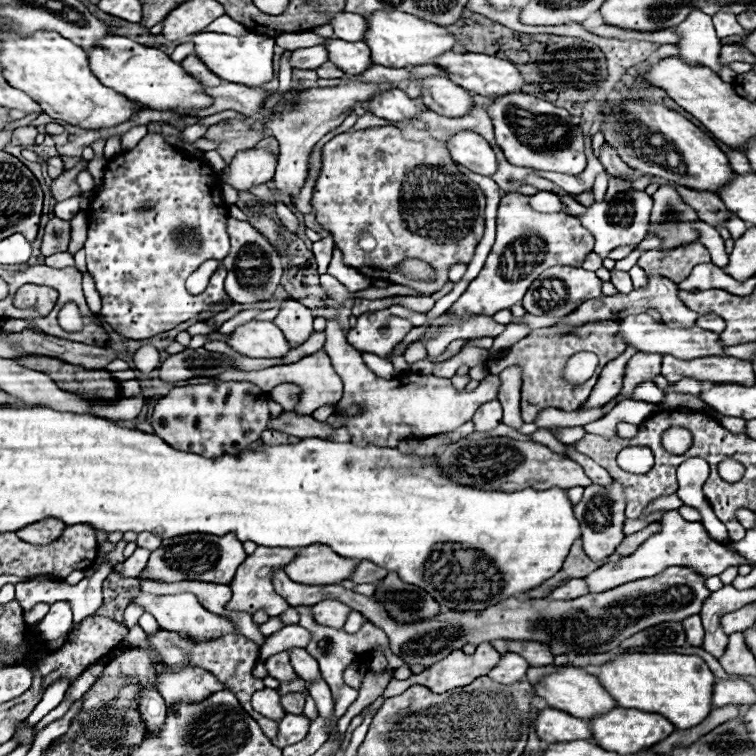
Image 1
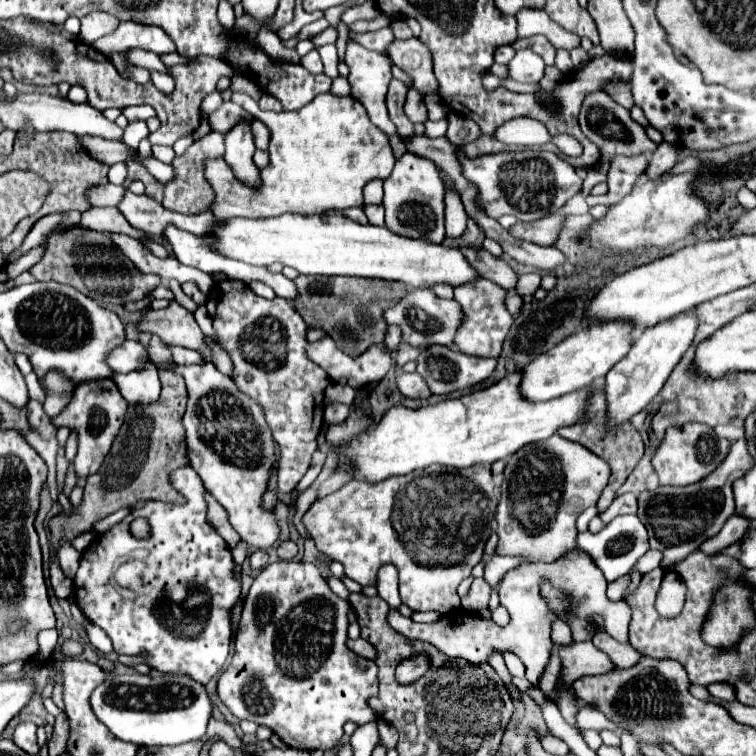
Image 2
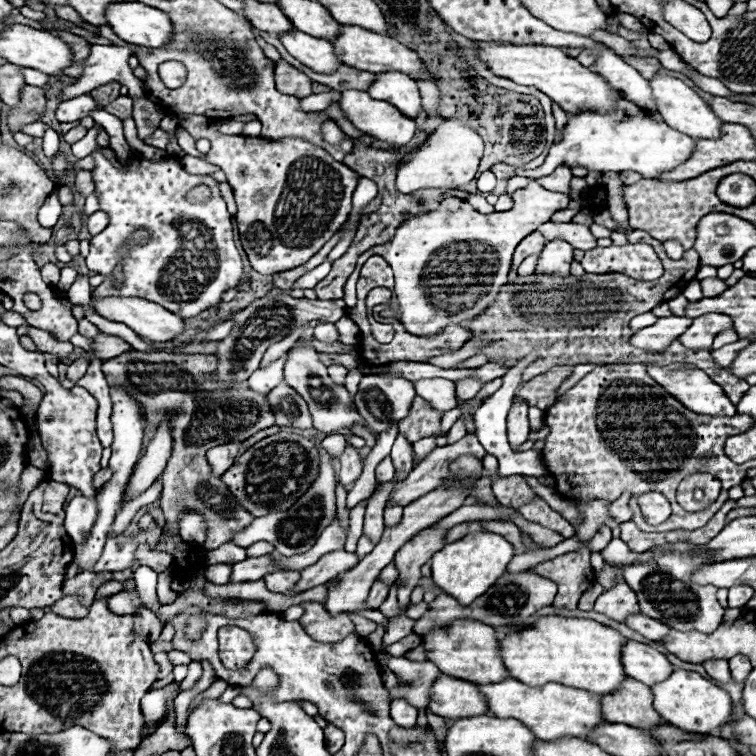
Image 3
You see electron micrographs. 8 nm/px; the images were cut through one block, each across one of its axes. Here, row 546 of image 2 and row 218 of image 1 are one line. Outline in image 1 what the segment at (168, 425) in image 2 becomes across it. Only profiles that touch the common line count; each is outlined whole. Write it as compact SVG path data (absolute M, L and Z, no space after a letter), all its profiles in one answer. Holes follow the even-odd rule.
M52 218L46 224L46 232L44 232L44 238L42 238L42 248L40 248L42 256L66 252L68 242L70 242L70 222L60 220L60 218Z

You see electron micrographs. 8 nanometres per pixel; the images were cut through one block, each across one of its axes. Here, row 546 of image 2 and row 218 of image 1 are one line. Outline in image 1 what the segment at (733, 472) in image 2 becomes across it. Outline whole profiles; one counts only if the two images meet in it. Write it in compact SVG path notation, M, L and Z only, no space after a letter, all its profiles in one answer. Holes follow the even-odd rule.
M660 186L654 192L652 200L654 208L650 222L656 224L656 236L664 238L664 252L696 240L696 230L692 230L690 224L698 220L698 214L680 200L678 192L672 186Z

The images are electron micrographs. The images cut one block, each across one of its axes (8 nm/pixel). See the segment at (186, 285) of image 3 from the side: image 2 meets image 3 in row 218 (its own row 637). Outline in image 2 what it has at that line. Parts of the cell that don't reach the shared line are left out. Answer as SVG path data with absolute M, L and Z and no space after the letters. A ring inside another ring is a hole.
M190 466L178 468L170 472L170 484L180 494L186 494L188 502L184 506L148 500L108 532L94 538L82 552L80 568L74 578L76 604L92 624L100 626L110 636L114 652L128 656L148 652L144 658L148 668L158 670L160 674L184 674L200 684L208 684L222 670L230 652L230 616L240 598L242 572L236 572L230 548L206 520L208 504L204 500L200 476ZM138 516L146 518L150 524L148 538L134 538L130 532L130 522Z

